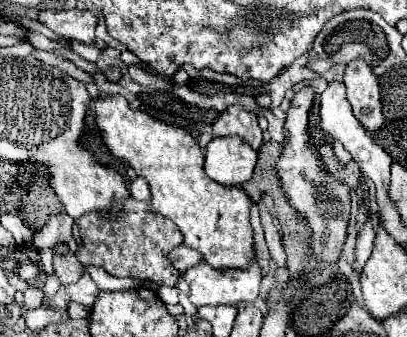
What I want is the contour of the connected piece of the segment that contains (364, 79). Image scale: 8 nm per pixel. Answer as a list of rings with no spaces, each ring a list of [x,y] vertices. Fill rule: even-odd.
[[[354,59],[344,69],[346,97],[352,105],[354,117],[368,131],[376,131],[384,125],[380,85],[370,65],[364,59]]]

